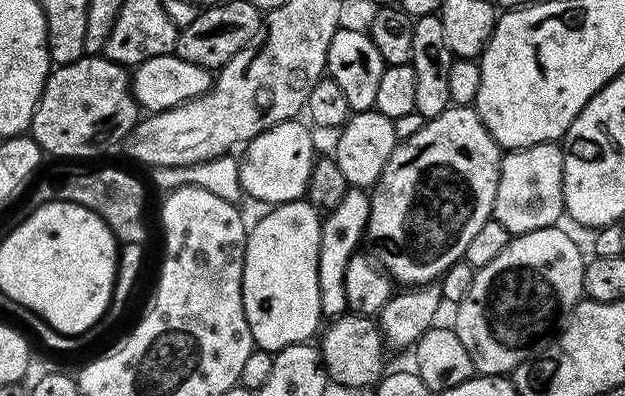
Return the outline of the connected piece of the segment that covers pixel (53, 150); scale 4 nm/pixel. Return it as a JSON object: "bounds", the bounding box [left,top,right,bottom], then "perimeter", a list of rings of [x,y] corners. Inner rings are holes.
{"bounds":[30,54,142,159],"perimeter":[[[103,54],[85,55],[49,74],[32,118],[30,137],[45,156],[92,159],[111,143],[127,140],[141,118],[142,108],[132,95],[129,68],[105,59]]]}

